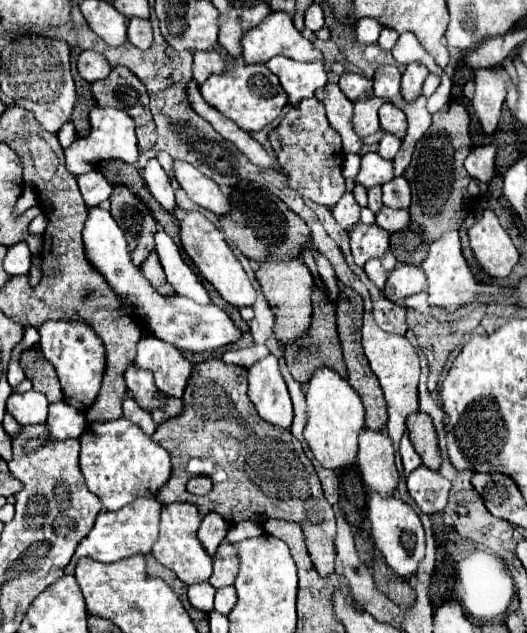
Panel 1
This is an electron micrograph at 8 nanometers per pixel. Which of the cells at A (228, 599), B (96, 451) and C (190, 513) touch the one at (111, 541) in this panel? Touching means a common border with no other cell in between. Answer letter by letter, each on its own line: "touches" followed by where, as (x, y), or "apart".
A: apart
B: touches (128, 503)
C: touches (158, 529)

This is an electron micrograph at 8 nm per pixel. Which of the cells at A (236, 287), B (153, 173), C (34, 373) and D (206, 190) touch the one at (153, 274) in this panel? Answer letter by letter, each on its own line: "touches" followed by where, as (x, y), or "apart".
A: apart
B: apart
C: apart
D: apart

